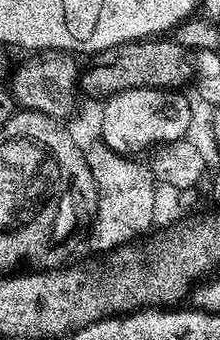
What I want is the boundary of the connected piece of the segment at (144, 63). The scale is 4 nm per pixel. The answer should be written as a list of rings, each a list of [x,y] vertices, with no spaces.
[[[149,37],[134,43],[124,43],[121,47],[111,47],[99,52],[97,59],[100,60],[93,67],[82,71],[78,79],[79,90],[84,90],[90,98],[97,101],[103,101],[108,96],[117,95],[131,87],[134,89],[153,87],[163,91],[180,89],[187,79],[189,82],[194,73],[189,52],[166,37],[161,39]]]

